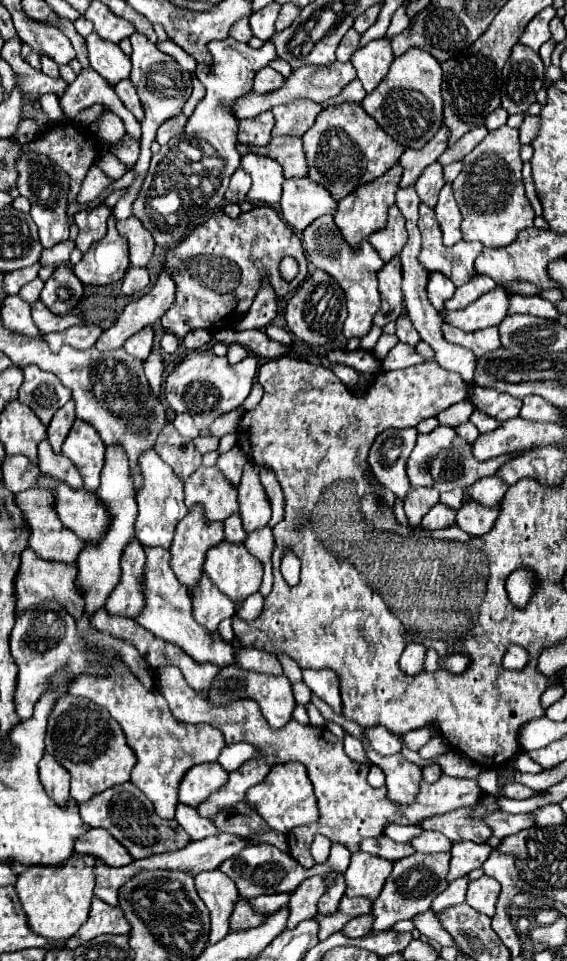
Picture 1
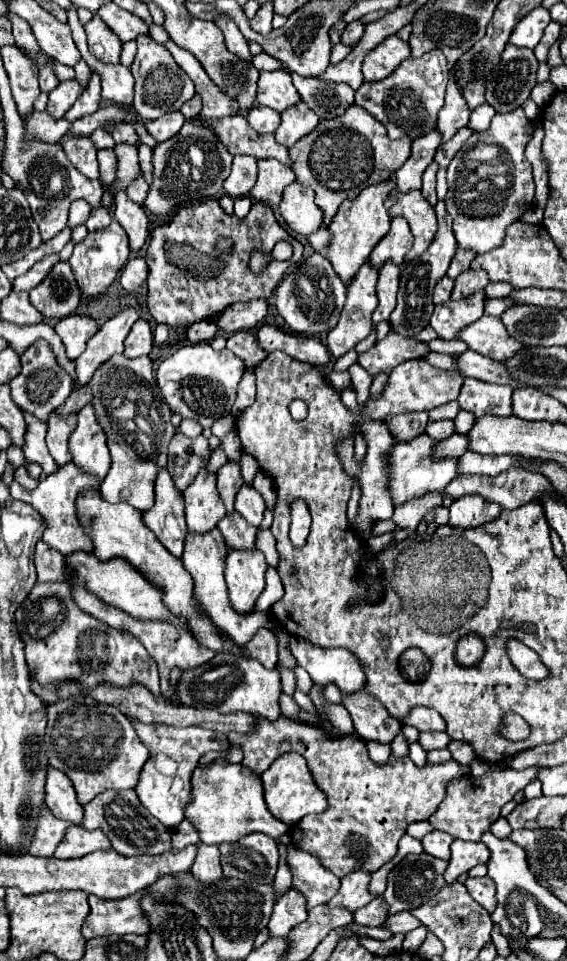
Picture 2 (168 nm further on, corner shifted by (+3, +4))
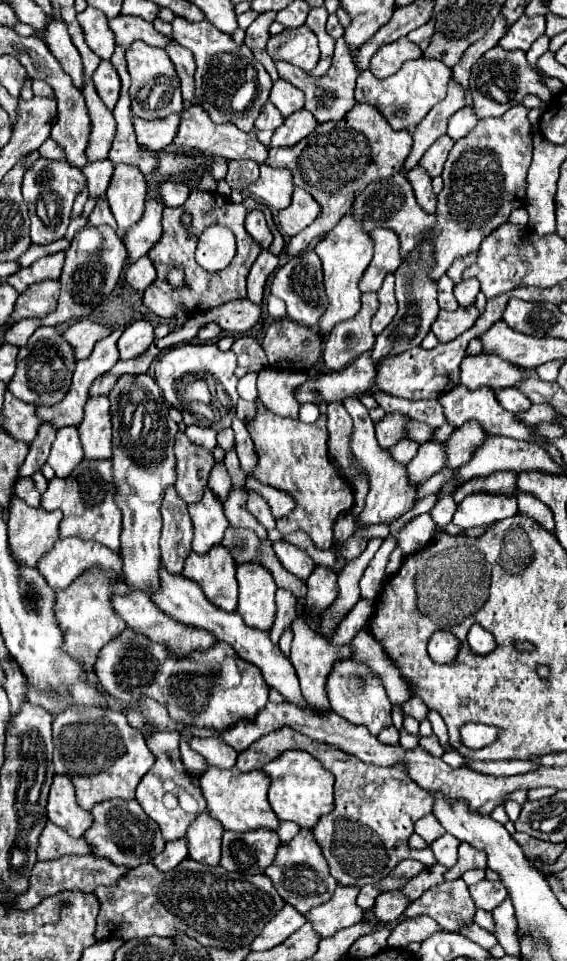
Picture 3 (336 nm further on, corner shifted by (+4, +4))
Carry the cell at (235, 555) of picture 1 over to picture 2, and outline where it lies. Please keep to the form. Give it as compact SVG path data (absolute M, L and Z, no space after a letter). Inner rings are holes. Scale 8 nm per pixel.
M229 550L225 580L235 612L251 614L255 610L255 602L265 590L267 568L265 556L259 550Z

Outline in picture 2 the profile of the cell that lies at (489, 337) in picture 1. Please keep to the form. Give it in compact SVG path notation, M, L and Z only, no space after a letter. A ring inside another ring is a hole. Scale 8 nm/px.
M481 316L481 320L459 332L459 340L465 340L471 350L493 360L509 360L513 354L525 348L521 342L513 340L505 332L501 320L493 316Z

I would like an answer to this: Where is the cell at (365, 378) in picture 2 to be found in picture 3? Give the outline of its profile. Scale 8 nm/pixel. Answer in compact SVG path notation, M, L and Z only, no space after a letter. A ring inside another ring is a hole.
M386 414L380 422L376 422L376 438L382 448L390 448L406 438L406 424L410 422L408 416L402 414Z

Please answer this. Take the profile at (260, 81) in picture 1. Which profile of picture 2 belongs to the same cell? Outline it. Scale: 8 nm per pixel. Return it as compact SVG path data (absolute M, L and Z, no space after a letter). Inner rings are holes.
M273 70L273 72L261 72L257 102L277 112L283 112L289 106L301 102L301 96L297 96L297 90L291 82L289 72Z

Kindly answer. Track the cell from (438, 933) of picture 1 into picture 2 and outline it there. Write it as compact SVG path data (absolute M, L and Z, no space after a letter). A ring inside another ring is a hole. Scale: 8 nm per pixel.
M397 912L397 914L391 914L391 916L387 918L387 922L383 924L383 928L391 930L393 934L407 934L407 932L419 928L419 926L421 926L421 924L417 922L417 918L411 916L409 912Z

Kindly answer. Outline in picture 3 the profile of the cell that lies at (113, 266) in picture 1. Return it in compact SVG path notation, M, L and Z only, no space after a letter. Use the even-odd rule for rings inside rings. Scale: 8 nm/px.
M86 226L82 228L70 248L66 250L66 262L62 268L62 276L60 276L60 284L62 284L62 292L60 292L60 300L58 300L58 308L56 312L48 314L46 318L31 319L24 318L16 322L12 327L8 328L4 333L5 343L16 345L17 347L26 346L32 332L40 326L54 326L60 322L70 322L70 320L78 320L88 316L94 306L98 306L116 286L120 272L126 264L128 258L128 250L122 242L122 238L118 238L116 230L110 226Z

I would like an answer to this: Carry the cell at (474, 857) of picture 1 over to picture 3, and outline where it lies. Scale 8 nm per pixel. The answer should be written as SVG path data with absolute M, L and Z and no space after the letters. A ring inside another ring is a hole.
M462 842L460 848L458 848L458 862L452 868L448 868L444 878L456 880L470 868L486 868L486 856L484 856L484 852L480 852L480 850L472 848L470 844Z

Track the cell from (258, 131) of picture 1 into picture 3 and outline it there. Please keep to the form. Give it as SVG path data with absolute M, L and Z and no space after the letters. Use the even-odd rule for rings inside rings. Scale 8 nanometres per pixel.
M266 102L260 110L260 116L254 122L254 128L256 130L276 130L278 126L282 126L282 122L284 122L284 116L276 110L274 104Z

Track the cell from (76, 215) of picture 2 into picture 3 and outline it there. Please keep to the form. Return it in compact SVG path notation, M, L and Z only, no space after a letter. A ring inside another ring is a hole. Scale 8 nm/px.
M110 160L96 162L96 164L92 162L88 168L82 168L82 172L88 180L88 196L94 200L104 198L106 188L108 188L110 178L112 178L112 172L114 172L114 164Z

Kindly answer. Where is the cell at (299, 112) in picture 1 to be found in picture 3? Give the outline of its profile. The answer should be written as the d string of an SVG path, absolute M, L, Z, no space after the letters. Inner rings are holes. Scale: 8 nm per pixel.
M296 110L290 114L284 124L274 132L270 146L294 146L302 138L306 138L318 126L316 118L308 110Z

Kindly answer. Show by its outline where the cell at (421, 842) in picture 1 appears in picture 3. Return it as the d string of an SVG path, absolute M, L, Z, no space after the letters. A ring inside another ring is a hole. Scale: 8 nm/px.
M444 834L444 836L436 838L436 840L430 844L430 850L434 852L438 864L450 868L450 866L456 864L456 850L458 850L458 844L460 844L460 842L458 842L454 836Z

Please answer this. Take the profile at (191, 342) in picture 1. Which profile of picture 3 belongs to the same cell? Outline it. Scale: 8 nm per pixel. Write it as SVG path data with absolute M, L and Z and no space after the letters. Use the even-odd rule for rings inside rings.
M206 324L204 328L200 328L196 340L198 340L198 342L212 342L212 340L216 340L220 334L222 334L222 328L220 328L218 324Z

